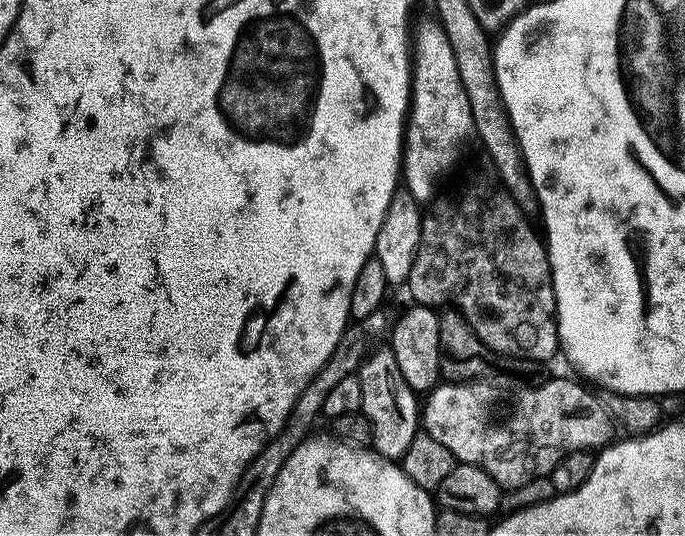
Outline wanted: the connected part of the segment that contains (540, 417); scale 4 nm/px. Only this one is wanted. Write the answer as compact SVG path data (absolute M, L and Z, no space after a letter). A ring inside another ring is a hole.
M468 380L465 384L444 384L437 383L436 387L427 393L426 399L422 404L422 428L427 435L433 437L446 446L446 450L450 450L450 454L454 454L457 461L461 464L473 464L479 468L484 468L486 474L490 474L490 478L494 478L494 482L498 482L501 489L517 488L522 486L522 482L530 482L530 478L535 476L551 476L554 466L558 466L560 459L571 452L587 452L589 450L599 450L613 439L612 428L614 429L614 421L608 414L608 409L592 392L587 392L583 388L583 383L575 384L572 380L548 380L545 384L540 384L537 388L519 388L516 384L511 384L508 380ZM495 392L505 392L508 396L516 396L512 400L512 405L504 404L501 408L496 408Z

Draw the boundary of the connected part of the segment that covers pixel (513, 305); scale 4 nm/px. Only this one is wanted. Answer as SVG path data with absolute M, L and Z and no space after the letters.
M488 170L485 176L472 176L453 196L445 200L437 199L431 205L432 209L423 213L420 221L420 241L414 258L414 266L410 266L410 274L406 281L406 289L413 296L415 303L420 306L440 306L445 302L451 302L456 311L462 313L466 322L478 334L478 338L484 343L485 349L501 352L504 356L517 356L520 360L548 360L552 355L561 351L560 331L556 329L556 295L552 289L552 269L548 266L548 250L541 233L532 229L530 221L524 217L525 209L515 200L511 192L504 187L503 180L495 171Z

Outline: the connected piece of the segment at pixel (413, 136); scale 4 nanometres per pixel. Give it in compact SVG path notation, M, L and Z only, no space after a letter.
M435 19L414 28L414 63L412 69L412 94L410 97L410 123L404 133L402 149L402 184L406 191L417 202L431 201L437 195L436 183L455 166L464 152L464 147L474 140L476 127L470 114L470 98L466 98L466 90L462 86L462 78L458 78L458 60L454 58L454 50L446 38L444 29Z

